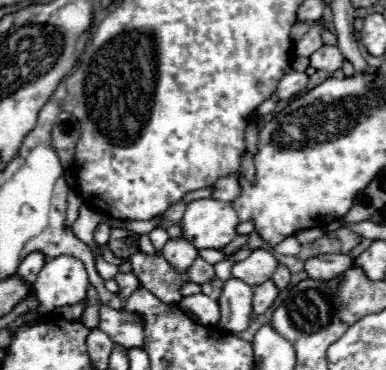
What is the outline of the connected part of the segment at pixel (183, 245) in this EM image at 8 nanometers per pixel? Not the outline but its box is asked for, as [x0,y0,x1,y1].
[162,236,198,272]

